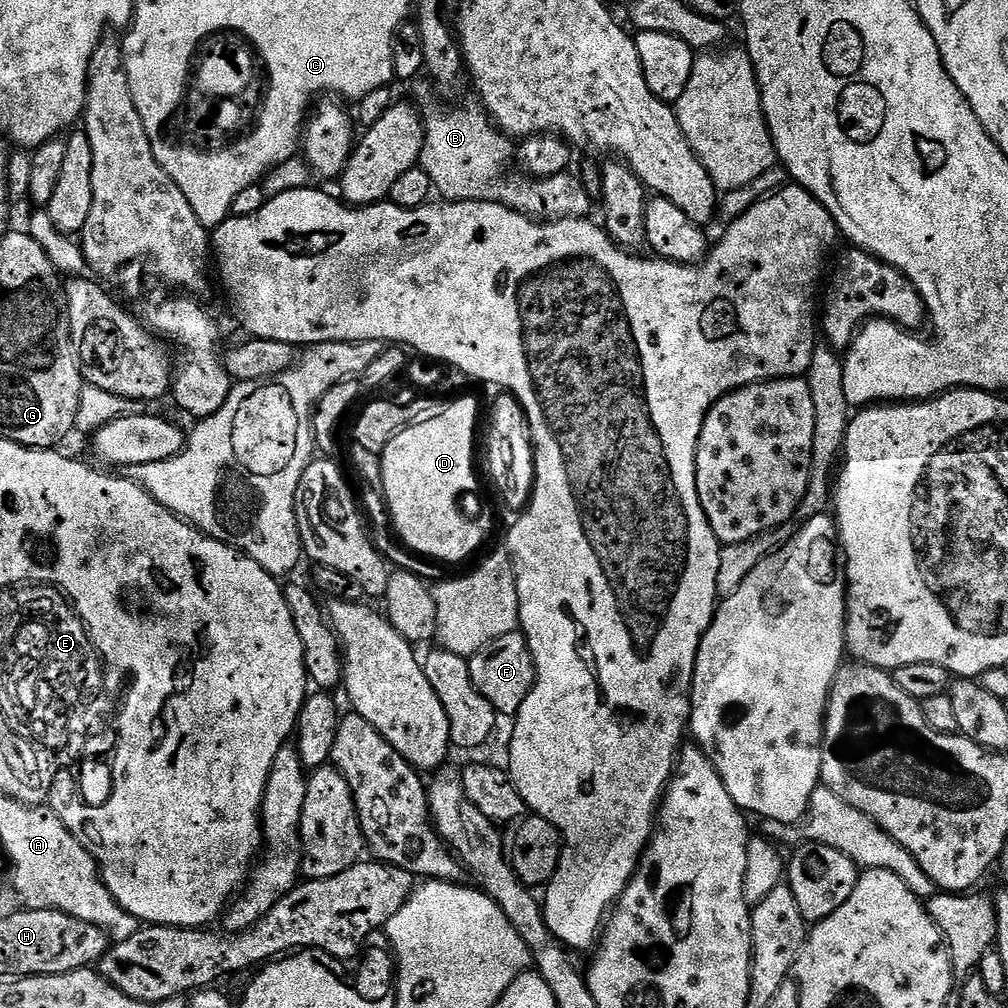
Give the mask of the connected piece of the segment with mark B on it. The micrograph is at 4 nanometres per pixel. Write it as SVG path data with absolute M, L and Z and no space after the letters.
M436 104L424 108L422 119L424 121L424 142L420 155L419 167L430 175L433 189L444 196L445 201L454 200L493 200L496 204L504 204L513 208L515 212L521 212L524 216L533 217L541 222L559 220L561 218L584 218L594 204L594 197L588 193L586 186L580 181L579 175L571 171L563 172L550 178L537 180L527 174L520 176L508 176L508 163L514 160L514 144L505 136L487 112L476 108L456 108L446 110Z

